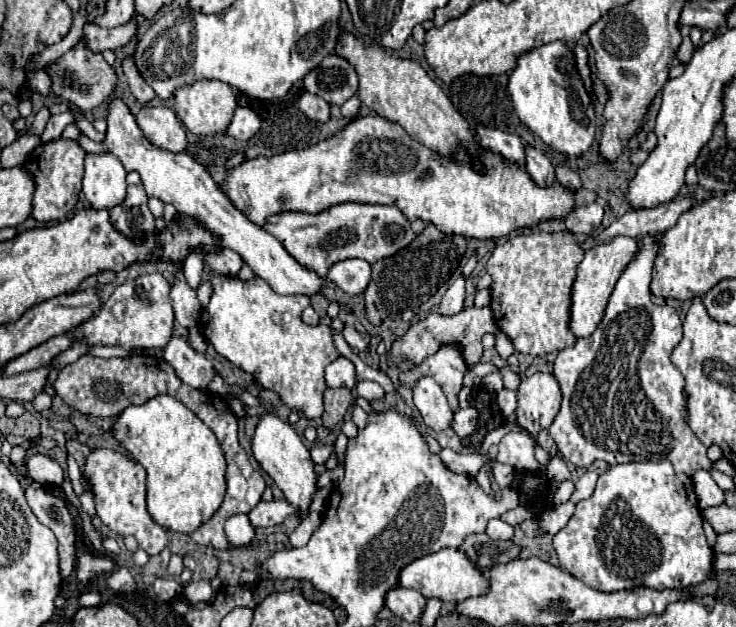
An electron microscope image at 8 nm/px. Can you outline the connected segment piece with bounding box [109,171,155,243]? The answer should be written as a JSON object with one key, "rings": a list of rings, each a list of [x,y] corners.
{"rings":[[[127,173],[127,197],[121,205],[111,211],[113,227],[131,239],[133,243],[141,243],[145,235],[155,233],[155,217],[147,207],[147,193],[143,191],[143,183],[139,173]]]}

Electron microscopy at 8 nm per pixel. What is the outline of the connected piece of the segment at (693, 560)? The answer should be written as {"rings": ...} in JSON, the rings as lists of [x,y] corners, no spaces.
{"rings":[[[667,459],[657,463],[613,465],[605,471],[597,481],[595,493],[589,499],[579,501],[567,527],[553,535],[553,549],[561,561],[561,569],[597,591],[621,591],[631,587],[663,591],[691,587],[703,583],[713,569],[713,549],[705,539],[693,481],[683,473],[675,473]]]}

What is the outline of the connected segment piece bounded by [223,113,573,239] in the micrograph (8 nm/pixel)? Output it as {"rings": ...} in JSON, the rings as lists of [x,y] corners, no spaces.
{"rings":[[[375,113],[357,117],[343,131],[317,143],[315,147],[289,151],[275,157],[255,157],[247,159],[243,165],[233,167],[223,183],[223,193],[251,219],[255,225],[263,225],[267,215],[281,211],[303,211],[319,213],[331,205],[353,201],[353,203],[375,203],[375,205],[395,205],[409,221],[421,219],[433,223],[439,231],[449,235],[463,235],[471,239],[493,239],[509,235],[513,229],[533,227],[543,219],[563,219],[573,207],[573,193],[555,183],[555,187],[535,187],[531,177],[519,165],[505,163],[493,151],[483,153],[485,173],[477,173],[465,151],[457,151],[455,157],[441,157],[425,145],[413,141],[405,129],[385,117]]]}

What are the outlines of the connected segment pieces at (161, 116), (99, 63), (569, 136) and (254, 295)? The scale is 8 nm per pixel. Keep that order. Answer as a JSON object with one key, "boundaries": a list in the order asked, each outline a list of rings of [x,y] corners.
{"boundaries":[[[[143,107],[137,113],[137,125],[149,143],[159,149],[179,153],[187,147],[183,125],[169,107]]],[[[85,43],[75,45],[69,53],[65,53],[65,57],[57,59],[49,71],[51,79],[55,79],[55,95],[69,103],[75,103],[81,111],[89,111],[105,103],[113,95],[117,83],[117,75],[109,67],[109,63],[101,57],[101,53],[93,53],[91,49],[87,49]]],[[[555,41],[521,55],[517,67],[509,75],[507,89],[521,123],[541,137],[547,147],[569,157],[579,157],[591,149],[597,129],[595,109],[575,71],[575,57],[565,43]]],[[[213,275],[211,283],[213,283],[213,295],[201,315],[203,335],[207,337],[207,341],[213,343],[219,355],[229,359],[233,365],[237,365],[245,373],[251,373],[259,385],[263,385],[269,391],[275,391],[289,409],[299,411],[309,419],[319,419],[323,415],[323,391],[327,387],[323,379],[323,369],[331,361],[335,361],[339,353],[333,345],[331,329],[327,325],[317,325],[317,329],[313,329],[311,325],[305,325],[301,321],[301,313],[305,307],[311,305],[311,297],[309,295],[287,295],[287,297],[277,295],[259,277],[245,283],[235,277]]]]}

